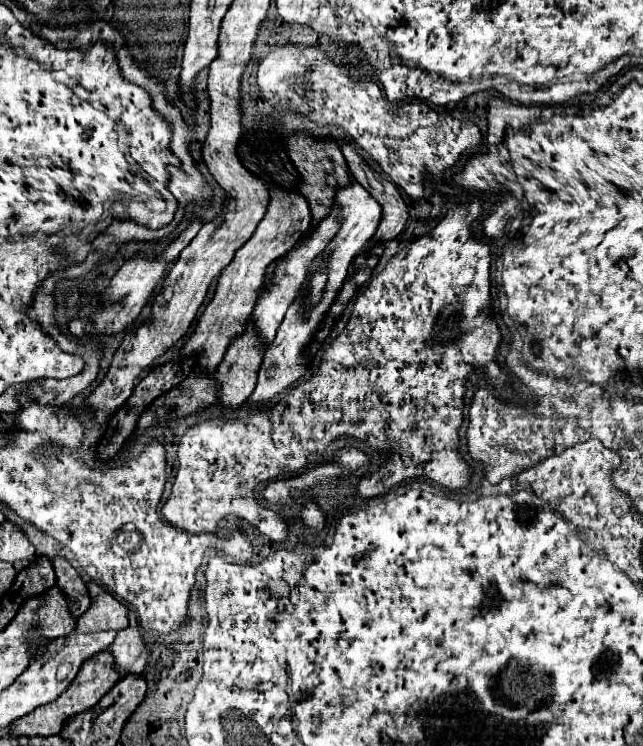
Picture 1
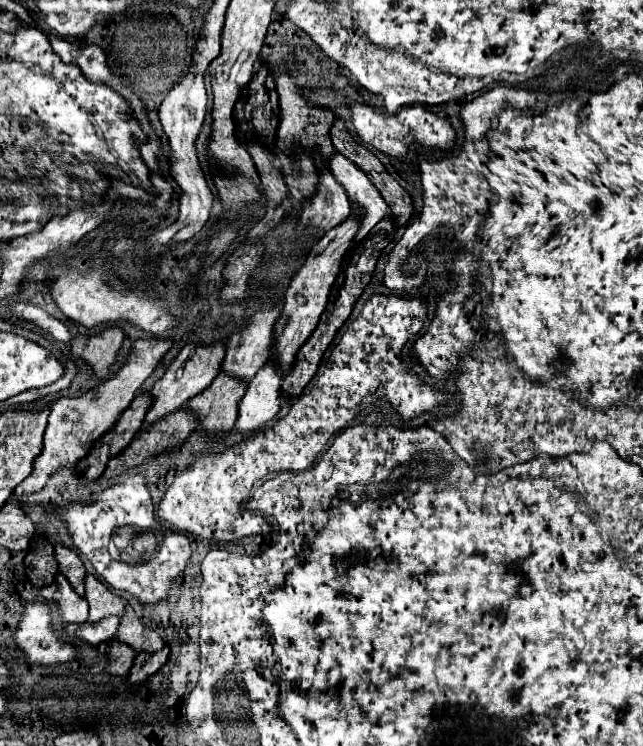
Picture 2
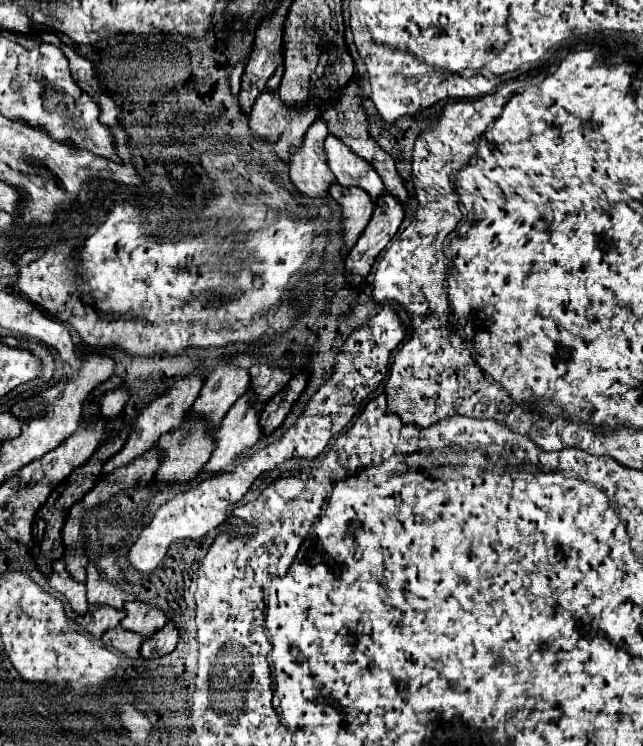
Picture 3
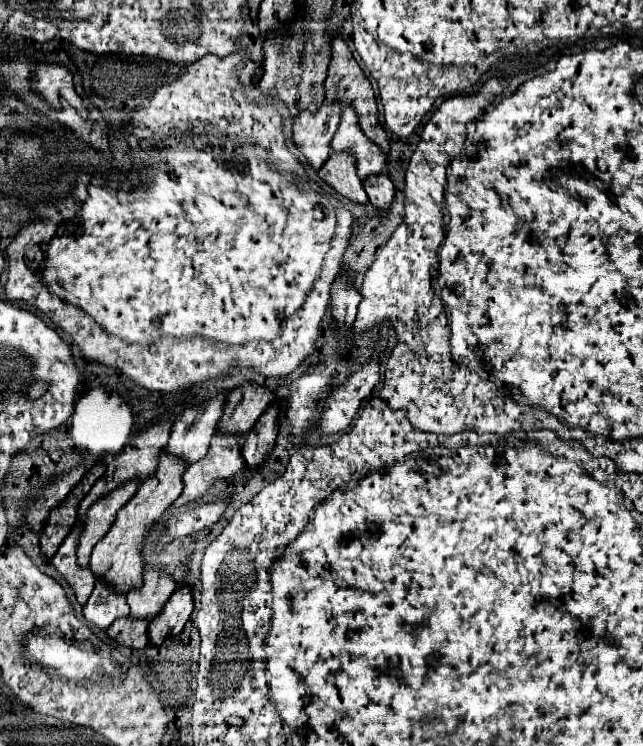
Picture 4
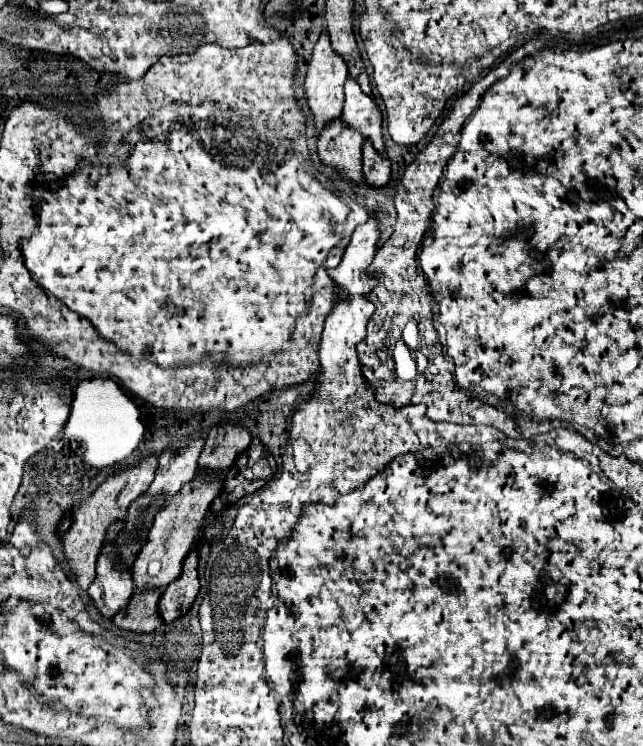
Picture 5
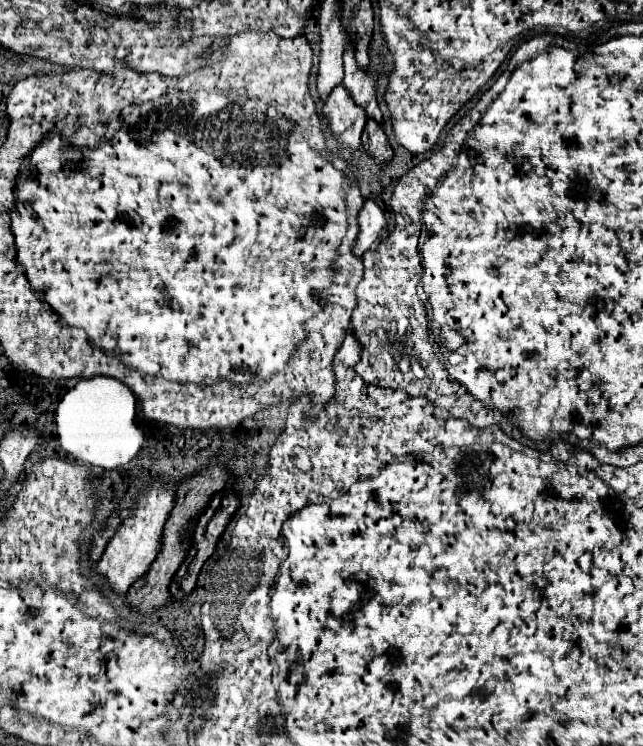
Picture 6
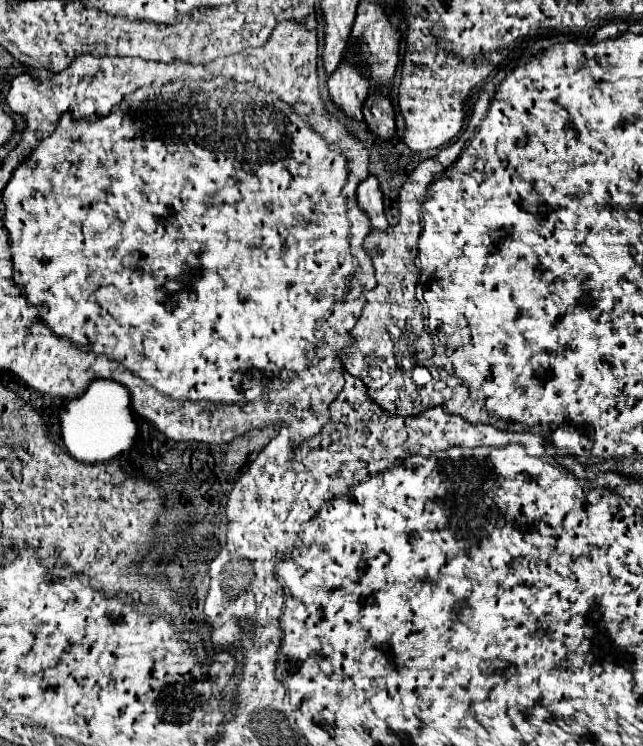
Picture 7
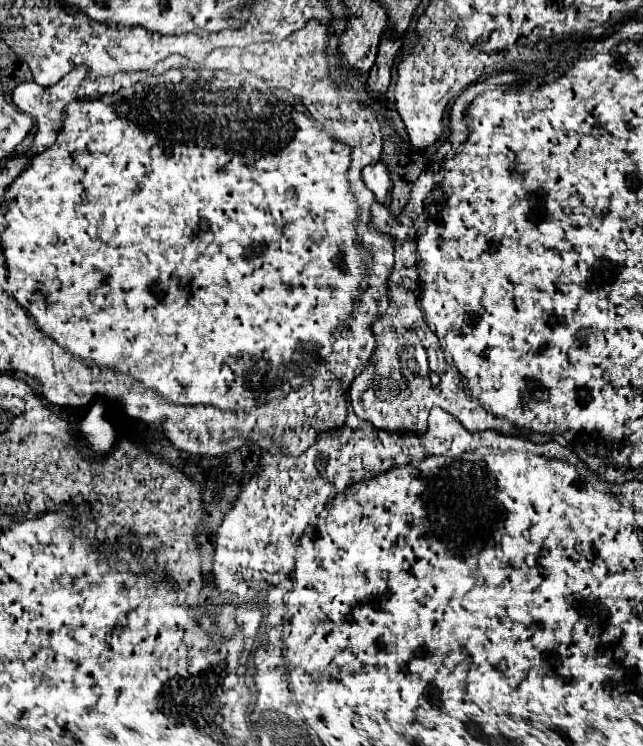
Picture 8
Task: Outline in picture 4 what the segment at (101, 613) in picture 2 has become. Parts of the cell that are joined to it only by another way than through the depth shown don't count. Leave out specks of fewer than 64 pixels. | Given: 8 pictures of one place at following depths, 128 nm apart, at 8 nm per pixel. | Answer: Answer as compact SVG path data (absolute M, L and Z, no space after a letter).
M160 452L158 468L152 478L146 478L136 496L118 512L110 532L94 546L90 556L90 570L98 580L104 580L110 588L114 588L118 594L126 594L134 588L142 586L142 542L150 526L162 516L162 512L182 494L182 474L188 468L182 458L174 458L174 454Z

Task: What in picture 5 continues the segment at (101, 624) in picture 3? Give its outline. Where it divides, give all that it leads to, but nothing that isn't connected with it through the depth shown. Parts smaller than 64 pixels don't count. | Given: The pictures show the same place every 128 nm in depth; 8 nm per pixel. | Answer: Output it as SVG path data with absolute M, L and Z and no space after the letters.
M106 544L96 564L96 578L88 588L88 596L102 618L112 618L118 610L124 610L134 594L132 572L122 572L114 560L116 548Z

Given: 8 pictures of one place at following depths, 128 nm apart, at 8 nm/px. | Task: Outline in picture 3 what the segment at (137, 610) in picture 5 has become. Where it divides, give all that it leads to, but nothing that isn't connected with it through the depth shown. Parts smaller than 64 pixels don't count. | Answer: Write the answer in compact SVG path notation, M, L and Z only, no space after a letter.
M116 626L112 630L108 630L102 636L102 642L106 646L116 648L118 652L126 654L128 658L138 658L140 656L140 644L142 644L142 636L130 630L124 630L122 626Z

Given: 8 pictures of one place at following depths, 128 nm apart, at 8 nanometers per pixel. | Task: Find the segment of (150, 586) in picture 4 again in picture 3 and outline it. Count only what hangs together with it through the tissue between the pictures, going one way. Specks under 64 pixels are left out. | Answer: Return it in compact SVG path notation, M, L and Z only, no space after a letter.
M138 600L126 602L124 612L126 612L126 618L120 622L120 626L132 632L138 632L144 640L154 636L166 624L166 616L162 610Z

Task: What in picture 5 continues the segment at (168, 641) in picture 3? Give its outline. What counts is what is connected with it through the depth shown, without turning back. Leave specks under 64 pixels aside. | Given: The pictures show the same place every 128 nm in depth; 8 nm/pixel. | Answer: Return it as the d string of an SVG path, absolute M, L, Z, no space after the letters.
M190 552L184 560L182 574L172 584L168 584L168 588L162 592L158 602L158 614L164 622L172 622L188 614L188 610L192 608L192 602L196 600L200 588L196 566L198 566L198 554Z

